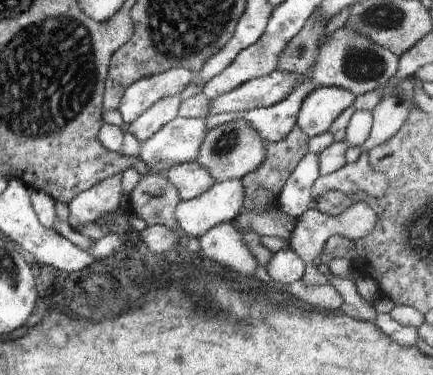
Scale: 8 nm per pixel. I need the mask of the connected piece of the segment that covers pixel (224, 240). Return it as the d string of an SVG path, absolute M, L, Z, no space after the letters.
M232 222L218 224L196 239L200 251L205 253L205 263L219 263L241 278L246 278L246 275L255 276L259 263Z

